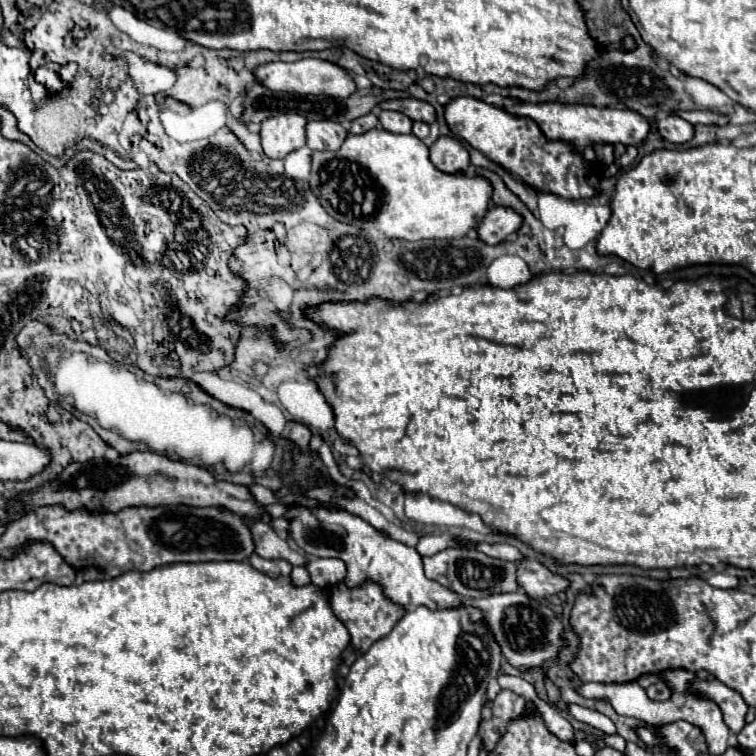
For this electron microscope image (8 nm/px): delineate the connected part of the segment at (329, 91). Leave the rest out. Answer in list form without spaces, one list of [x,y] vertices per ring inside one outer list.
[[[303,58],[297,62],[269,62],[255,70],[255,76],[261,80],[261,84],[273,92],[289,92],[289,94],[301,94],[301,96],[337,96],[345,98],[351,96],[357,86],[353,80],[353,74],[333,62],[317,60],[317,58]]]

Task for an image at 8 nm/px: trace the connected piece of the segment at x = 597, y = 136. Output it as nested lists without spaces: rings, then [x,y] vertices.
[[[517,102],[511,108],[505,108],[511,114],[527,116],[537,122],[541,132],[545,132],[551,140],[569,140],[577,146],[579,152],[585,150],[589,144],[625,144],[625,146],[637,146],[643,144],[651,132],[651,124],[633,110],[615,110],[615,108],[597,108],[597,106],[579,106],[579,104],[557,104],[557,102],[545,102],[545,104],[529,104],[529,102]]]

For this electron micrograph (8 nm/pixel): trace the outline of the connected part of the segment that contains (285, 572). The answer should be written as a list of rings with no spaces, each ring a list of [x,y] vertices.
[[[257,554],[251,556],[251,566],[257,568],[259,572],[265,572],[271,578],[279,578],[279,576],[289,576],[291,574],[291,564],[285,560],[265,560]]]

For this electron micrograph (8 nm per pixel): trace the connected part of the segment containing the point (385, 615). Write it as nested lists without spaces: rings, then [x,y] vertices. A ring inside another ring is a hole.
[[[339,582],[331,588],[327,588],[327,594],[329,594],[329,606],[331,606],[333,614],[349,630],[351,646],[359,654],[365,654],[369,650],[369,644],[377,642],[381,636],[389,634],[393,624],[397,624],[397,620],[401,620],[401,616],[405,614],[405,608],[401,604],[395,604],[393,600],[389,600],[383,594],[383,586],[375,584],[375,582],[363,582],[361,586],[355,586],[355,588],[349,588],[345,582]]]

